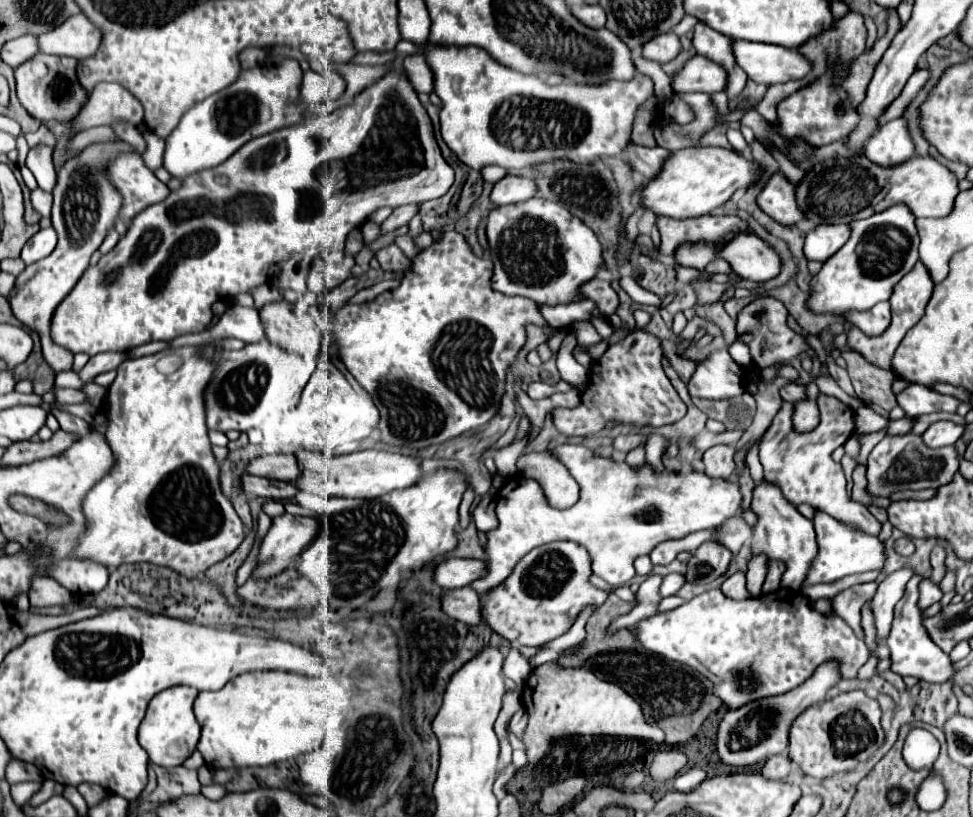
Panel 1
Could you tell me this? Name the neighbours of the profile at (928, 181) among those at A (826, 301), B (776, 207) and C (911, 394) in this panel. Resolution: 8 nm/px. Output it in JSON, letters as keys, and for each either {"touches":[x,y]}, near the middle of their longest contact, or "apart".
{"A":{"touches":[884,210]},"B":{"touches":[797,204]},"C":"apart"}

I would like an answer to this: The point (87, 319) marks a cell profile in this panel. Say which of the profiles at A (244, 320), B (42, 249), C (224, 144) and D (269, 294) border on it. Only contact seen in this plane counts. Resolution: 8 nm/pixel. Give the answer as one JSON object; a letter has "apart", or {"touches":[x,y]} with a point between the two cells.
{"A":{"touches":[188,333]},"B":"apart","C":{"touches":[242,146]},"D":{"touches":[259,285]}}

